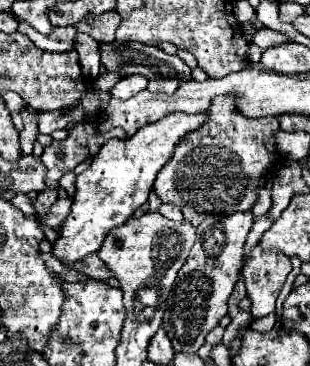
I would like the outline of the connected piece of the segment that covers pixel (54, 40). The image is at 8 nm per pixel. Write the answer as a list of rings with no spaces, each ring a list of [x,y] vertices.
[[[19,21],[19,31],[25,33],[35,45],[39,45],[39,49],[47,49],[51,53],[71,51],[73,49],[73,39],[77,35],[75,27],[55,27],[49,35],[41,35],[33,27],[25,25],[23,21]]]

